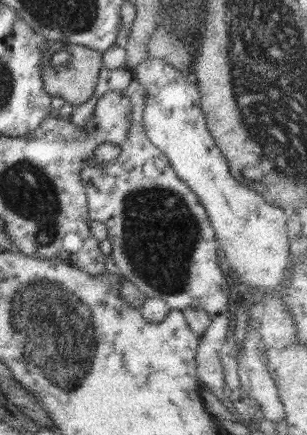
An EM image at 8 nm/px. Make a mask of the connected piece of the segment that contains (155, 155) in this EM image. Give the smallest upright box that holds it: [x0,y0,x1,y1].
[58,67,229,399]

